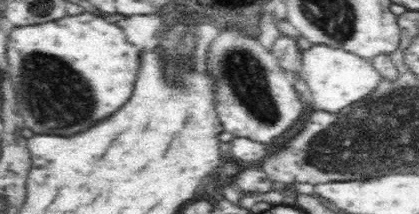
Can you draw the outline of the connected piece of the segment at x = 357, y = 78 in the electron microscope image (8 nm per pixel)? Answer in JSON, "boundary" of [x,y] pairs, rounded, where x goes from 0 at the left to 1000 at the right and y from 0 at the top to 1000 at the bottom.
{"boundary":[[[749,215],[721,243],[726,379],[747,449],[745,514],[792,542],[885,453],[912,393],[909,346],[876,290],[838,248],[780,215]]]}

